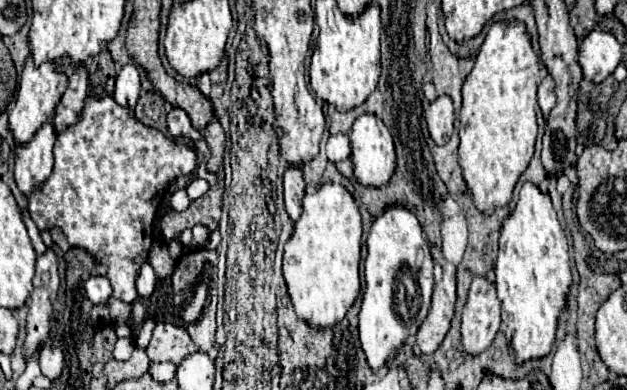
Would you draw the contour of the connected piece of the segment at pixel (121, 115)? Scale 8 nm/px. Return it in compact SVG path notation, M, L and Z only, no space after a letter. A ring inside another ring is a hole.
M89 96L85 100L83 118L79 124L67 128L57 136L55 142L55 166L49 180L29 196L29 214L39 230L61 228L71 246L87 250L93 258L107 264L107 278L111 280L113 296L125 302L137 298L135 278L139 266L145 262L151 248L151 226L163 190L169 182L181 174L191 174L197 156L185 144L177 144L163 136L155 128L143 126L127 108L121 108L113 98L105 96L101 100Z

